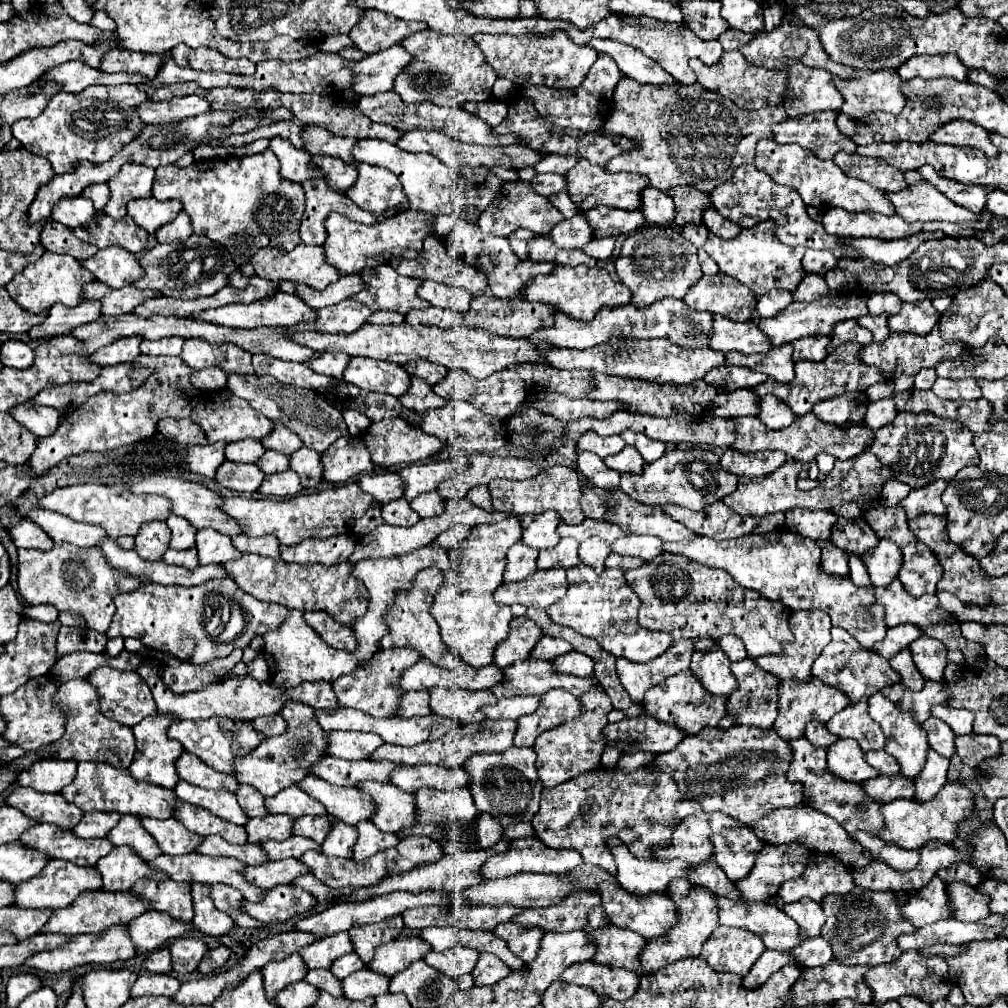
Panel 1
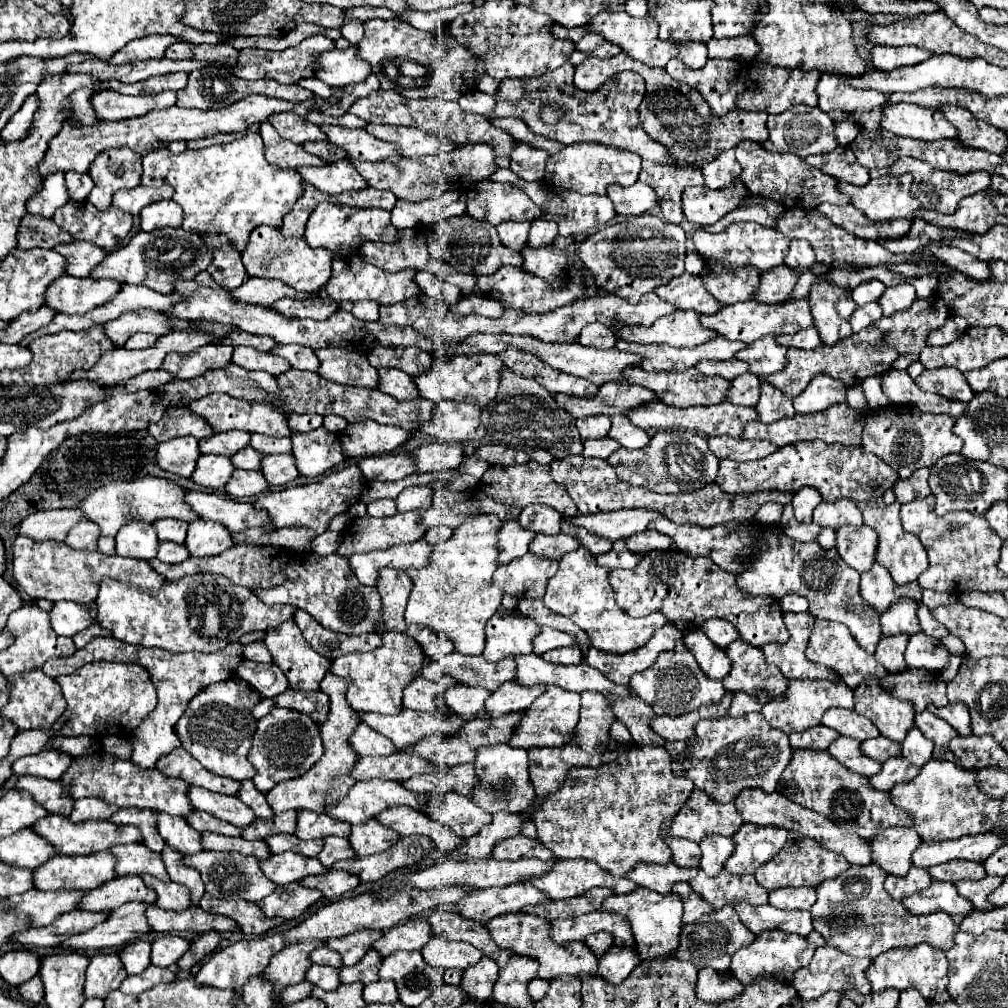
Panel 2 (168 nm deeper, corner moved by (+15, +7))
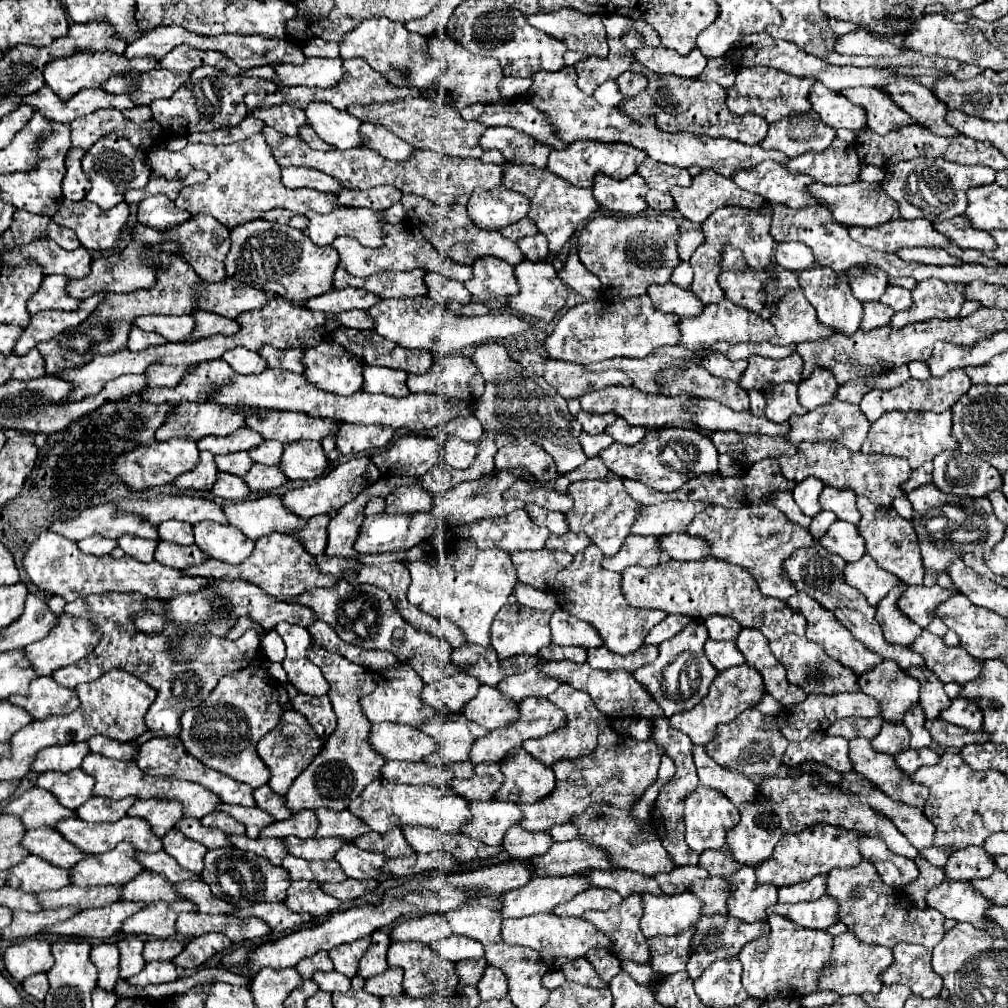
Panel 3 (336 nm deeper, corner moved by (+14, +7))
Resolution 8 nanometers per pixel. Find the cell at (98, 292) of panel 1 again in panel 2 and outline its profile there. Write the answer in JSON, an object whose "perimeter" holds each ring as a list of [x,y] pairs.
{"perimeter":[[[71,275],[57,277],[45,291],[45,305],[57,313],[85,313],[93,307],[113,299],[113,295],[121,289],[121,283],[113,283],[109,279],[93,281],[79,279]]]}

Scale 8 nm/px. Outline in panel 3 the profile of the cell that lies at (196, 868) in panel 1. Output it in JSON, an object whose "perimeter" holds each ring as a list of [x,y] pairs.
{"perimeter":[[[224,847],[224,849],[212,849],[204,857],[204,871],[202,879],[210,885],[212,893],[220,899],[224,899],[230,905],[242,905],[250,907],[254,905],[254,899],[278,903],[284,901],[286,889],[290,885],[290,877],[282,867],[274,867],[264,857],[258,857],[248,851],[240,851],[236,847]]]}

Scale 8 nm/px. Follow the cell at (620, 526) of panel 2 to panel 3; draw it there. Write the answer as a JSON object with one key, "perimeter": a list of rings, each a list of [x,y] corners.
{"perimeter":[[[660,503],[642,507],[638,519],[632,523],[634,535],[666,535],[672,531],[686,531],[686,527],[692,523],[692,519],[704,511],[708,503]]]}

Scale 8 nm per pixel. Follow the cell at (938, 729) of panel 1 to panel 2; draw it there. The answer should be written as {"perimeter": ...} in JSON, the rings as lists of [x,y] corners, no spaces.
{"perimeter":[[[923,711],[923,713],[917,713],[915,715],[915,725],[923,731],[923,735],[927,739],[931,739],[935,745],[947,745],[955,735],[957,731],[943,719],[935,717],[931,711]]]}

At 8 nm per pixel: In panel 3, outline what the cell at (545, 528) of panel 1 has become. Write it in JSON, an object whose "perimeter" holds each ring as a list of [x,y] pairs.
{"perimeter":[[[534,503],[526,505],[526,511],[530,515],[530,519],[546,529],[550,529],[554,535],[564,535],[568,531],[568,525],[566,525],[566,515],[562,513],[556,513],[556,511],[550,511],[550,509],[544,509],[544,507],[538,507]]]}

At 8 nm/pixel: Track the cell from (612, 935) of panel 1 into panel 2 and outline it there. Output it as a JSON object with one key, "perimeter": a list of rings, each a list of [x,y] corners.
{"perimeter":[[[613,945],[599,961],[599,975],[611,985],[619,985],[637,967],[637,963],[639,957],[635,955],[633,947]]]}

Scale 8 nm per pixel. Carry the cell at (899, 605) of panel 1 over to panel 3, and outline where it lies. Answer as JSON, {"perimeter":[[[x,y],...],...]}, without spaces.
{"perimeter":[[[864,555],[856,563],[848,563],[844,569],[844,577],[846,577],[846,583],[856,587],[874,607],[890,593],[890,589],[898,587],[900,583],[896,575],[882,571],[882,567],[878,567],[878,563],[870,559],[870,555]]]}

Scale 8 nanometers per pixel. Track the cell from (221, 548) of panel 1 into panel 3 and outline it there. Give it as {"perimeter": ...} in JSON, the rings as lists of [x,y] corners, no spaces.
{"perimeter":[[[202,521],[194,525],[196,545],[210,557],[226,563],[242,563],[254,549],[254,541],[250,541],[242,531],[232,525],[220,525],[214,521]]]}

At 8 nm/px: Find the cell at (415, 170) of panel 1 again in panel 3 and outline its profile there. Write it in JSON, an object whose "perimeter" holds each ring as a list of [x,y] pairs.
{"perimeter":[[[310,103],[304,109],[310,127],[336,149],[352,149],[366,145],[366,137],[360,133],[362,121],[348,111],[338,111],[328,103]]]}

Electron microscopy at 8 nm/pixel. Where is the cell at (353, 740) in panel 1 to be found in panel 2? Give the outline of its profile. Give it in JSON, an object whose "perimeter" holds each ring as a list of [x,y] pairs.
{"perimeter":[[[365,723],[357,725],[357,731],[353,731],[353,735],[349,737],[349,743],[351,743],[351,747],[355,749],[357,755],[387,757],[387,755],[393,755],[397,751],[385,735],[377,733],[375,729],[371,729]]]}

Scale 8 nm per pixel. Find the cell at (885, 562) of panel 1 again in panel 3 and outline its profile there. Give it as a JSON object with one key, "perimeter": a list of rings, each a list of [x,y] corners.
{"perimeter":[[[836,521],[820,539],[820,545],[830,553],[844,557],[848,563],[862,559],[862,555],[866,553],[866,541],[862,539],[862,535],[858,535],[858,527],[846,521]]]}

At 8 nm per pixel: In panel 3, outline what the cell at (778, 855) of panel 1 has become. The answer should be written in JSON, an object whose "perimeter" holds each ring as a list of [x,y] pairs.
{"perimeter":[[[804,775],[800,779],[788,777],[770,777],[760,783],[760,791],[768,797],[766,805],[740,805],[740,823],[726,833],[726,843],[734,855],[734,859],[742,865],[758,867],[766,859],[770,859],[776,843],[786,833],[798,833],[814,823],[828,823],[846,827],[848,831],[858,831],[864,837],[880,837],[886,841],[890,851],[896,855],[904,855],[908,859],[916,859],[918,851],[912,843],[894,827],[892,821],[878,815],[874,809],[862,803],[852,803],[850,795],[830,789],[830,787],[812,787],[810,777]]]}

